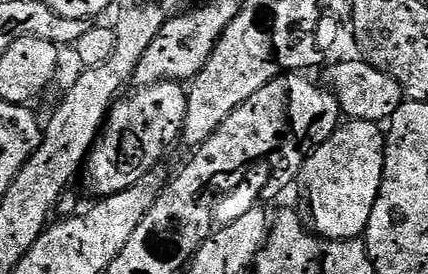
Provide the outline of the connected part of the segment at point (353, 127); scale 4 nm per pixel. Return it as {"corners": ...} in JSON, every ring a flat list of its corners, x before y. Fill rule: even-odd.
{"corners":[[348,119,304,160,298,183,312,214,311,226,323,238,360,239,363,236,382,185,385,142,381,124]]}

